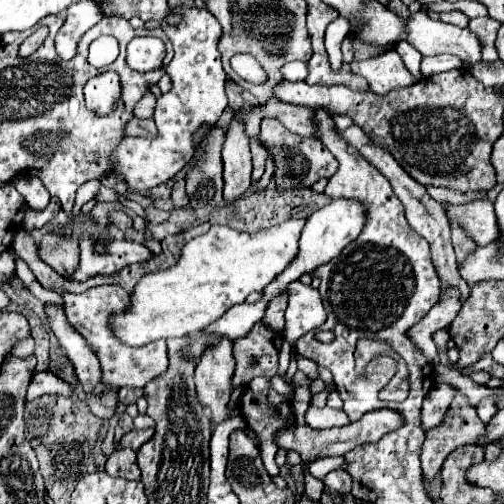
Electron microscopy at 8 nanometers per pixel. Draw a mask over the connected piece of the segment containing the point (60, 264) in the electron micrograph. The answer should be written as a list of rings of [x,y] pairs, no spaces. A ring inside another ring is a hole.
[[[47,233],[43,235],[37,247],[37,253],[39,253],[39,259],[45,261],[59,275],[67,275],[67,273],[73,273],[79,265],[79,239]]]

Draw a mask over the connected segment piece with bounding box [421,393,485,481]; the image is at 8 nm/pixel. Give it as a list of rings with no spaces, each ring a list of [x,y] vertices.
[[[457,393],[441,425],[427,431],[427,437],[421,449],[421,469],[425,479],[433,481],[445,457],[453,449],[465,443],[477,441],[477,437],[483,435],[483,431],[485,431],[485,425],[479,421],[477,413],[471,409],[465,395]]]

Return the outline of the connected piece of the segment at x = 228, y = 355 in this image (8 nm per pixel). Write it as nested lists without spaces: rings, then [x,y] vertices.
[[[223,339],[215,347],[209,347],[197,363],[195,385],[199,401],[204,407],[211,409],[211,420],[214,425],[230,417],[232,408],[228,403],[233,393],[231,387],[233,371],[235,371],[235,359],[231,343],[227,339]]]

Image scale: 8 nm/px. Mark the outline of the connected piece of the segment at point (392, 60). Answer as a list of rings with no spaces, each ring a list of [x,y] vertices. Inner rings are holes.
[[[389,51],[367,61],[353,61],[349,63],[349,67],[351,73],[363,75],[367,79],[369,89],[375,95],[387,95],[393,89],[401,89],[413,83],[413,77],[405,69],[397,51]]]

